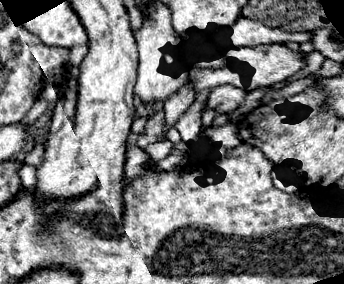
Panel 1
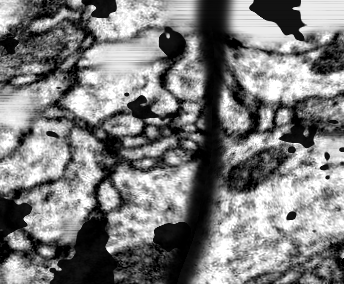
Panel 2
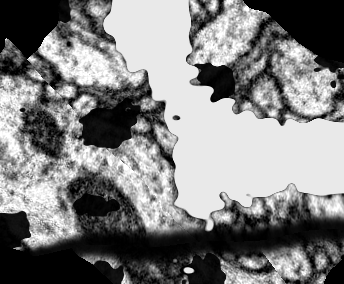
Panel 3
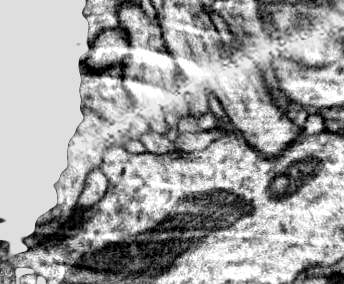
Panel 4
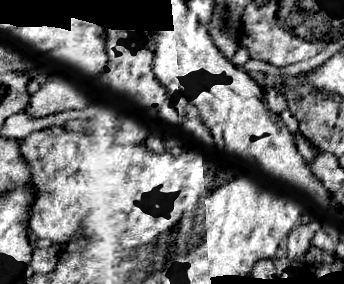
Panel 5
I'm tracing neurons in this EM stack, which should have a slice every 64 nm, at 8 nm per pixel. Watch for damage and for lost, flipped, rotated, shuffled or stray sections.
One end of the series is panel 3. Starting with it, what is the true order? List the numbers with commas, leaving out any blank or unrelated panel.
3, 2, 4, 1, 5

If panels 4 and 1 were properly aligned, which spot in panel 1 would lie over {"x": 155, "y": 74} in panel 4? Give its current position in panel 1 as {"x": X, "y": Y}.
{"x": 152, "y": 88}

